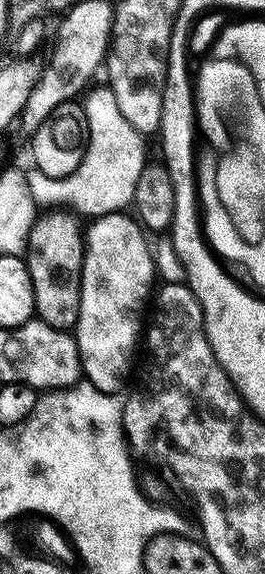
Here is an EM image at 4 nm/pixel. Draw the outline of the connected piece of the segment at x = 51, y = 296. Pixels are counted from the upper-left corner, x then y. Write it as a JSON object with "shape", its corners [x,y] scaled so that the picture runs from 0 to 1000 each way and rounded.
{"shape":[[[170,368],[143,376],[109,409],[106,436],[91,444],[109,463],[117,493],[132,507],[136,557],[211,573],[272,575],[291,564],[302,542],[306,474],[317,465],[321,416],[309,390],[294,390],[260,368]]]}

